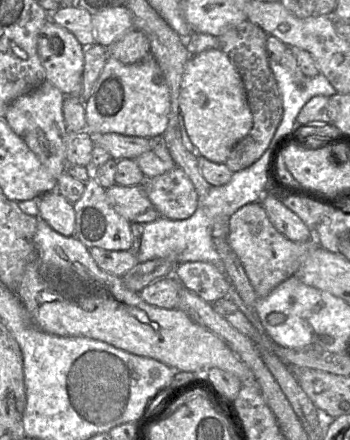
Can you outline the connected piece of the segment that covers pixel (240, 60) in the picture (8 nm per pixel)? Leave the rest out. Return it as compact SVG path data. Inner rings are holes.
M248 19L230 27L218 37L219 48L229 57L242 78L253 118L250 132L234 146L225 162L233 172L249 167L263 155L283 116L282 96L266 52L267 37L260 26Z

